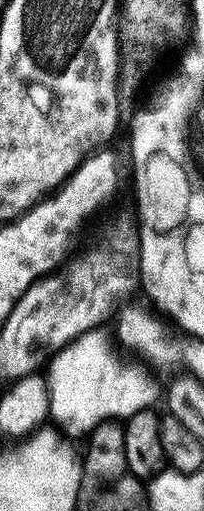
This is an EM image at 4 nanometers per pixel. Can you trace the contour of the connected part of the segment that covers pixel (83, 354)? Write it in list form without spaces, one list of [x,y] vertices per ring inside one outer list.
[[[97,329],[79,335],[75,341],[63,347],[48,365],[48,370],[50,369],[47,376],[49,416],[59,430],[70,439],[91,435],[92,430],[99,423],[127,421],[134,413],[149,410],[156,399],[156,387],[146,376],[139,375],[136,371],[127,371],[116,363],[102,332],[103,330]]]

